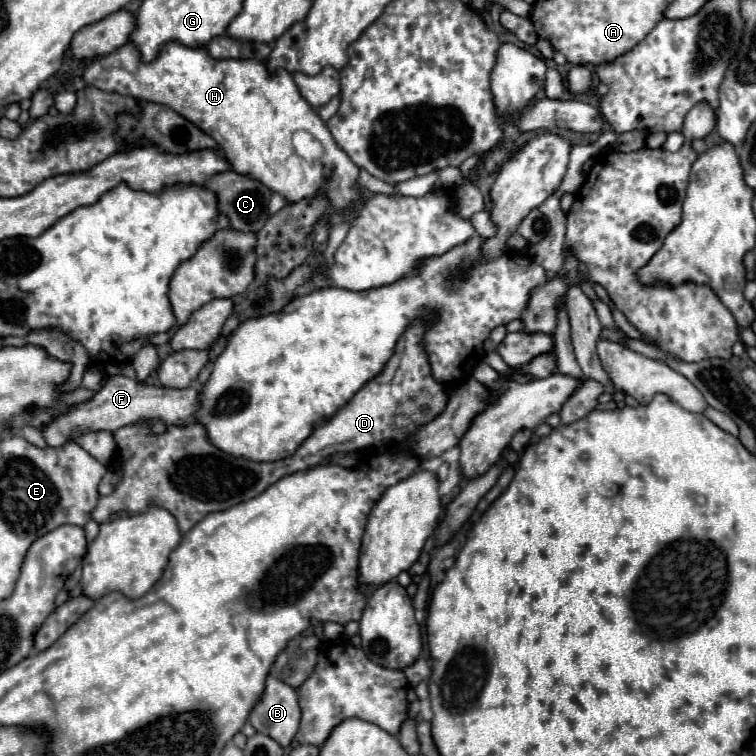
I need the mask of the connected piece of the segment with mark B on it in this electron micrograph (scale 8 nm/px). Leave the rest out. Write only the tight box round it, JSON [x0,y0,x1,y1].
[248,673,300,747]

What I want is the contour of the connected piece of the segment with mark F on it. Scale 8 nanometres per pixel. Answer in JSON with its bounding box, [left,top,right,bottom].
[42,375,198,447]

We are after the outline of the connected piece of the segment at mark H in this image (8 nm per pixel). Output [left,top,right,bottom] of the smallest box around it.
[82,41,362,213]

